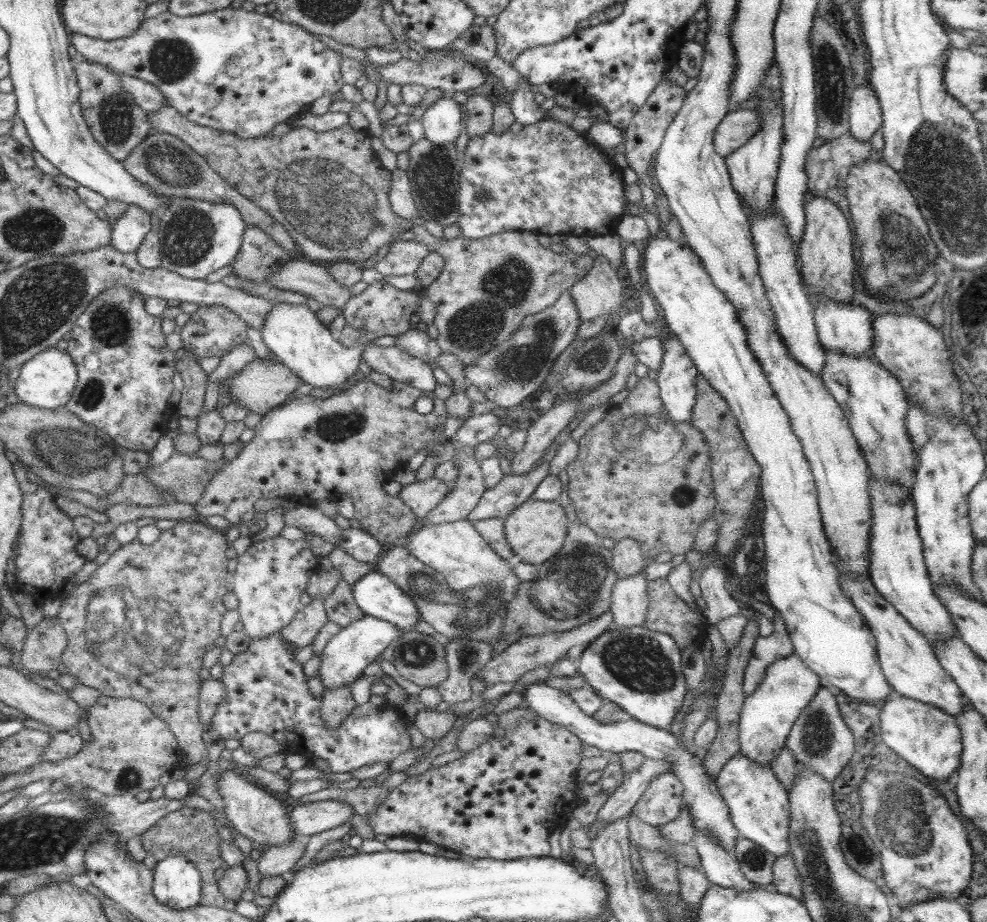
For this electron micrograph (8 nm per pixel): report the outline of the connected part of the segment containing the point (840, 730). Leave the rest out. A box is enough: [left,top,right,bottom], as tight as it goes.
[785,687,855,782]

